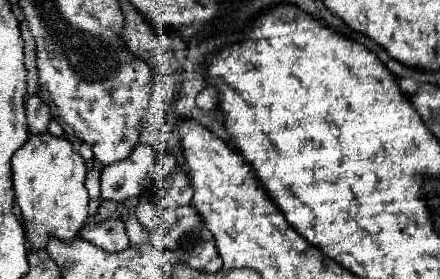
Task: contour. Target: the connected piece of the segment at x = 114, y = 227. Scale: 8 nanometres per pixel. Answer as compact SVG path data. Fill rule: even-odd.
M105 219L93 227L83 227L79 231L79 237L99 245L105 251L123 251L129 247L125 223L121 219Z

